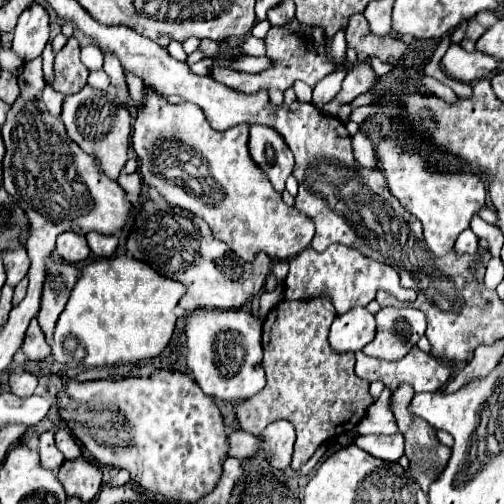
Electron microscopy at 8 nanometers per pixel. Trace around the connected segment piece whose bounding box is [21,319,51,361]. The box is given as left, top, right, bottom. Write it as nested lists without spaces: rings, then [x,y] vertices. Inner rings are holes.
[[[37,319],[31,321],[27,335],[25,335],[25,343],[21,349],[31,361],[43,361],[47,355],[51,355],[51,347],[47,345],[47,341],[43,337],[43,331],[41,331]]]

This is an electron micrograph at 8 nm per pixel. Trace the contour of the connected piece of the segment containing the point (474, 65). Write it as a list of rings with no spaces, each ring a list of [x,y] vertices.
[[[451,45],[443,57],[445,73],[461,83],[479,81],[487,77],[491,71],[495,71],[497,67],[499,61],[495,57],[489,57],[479,51],[467,53],[461,45]]]

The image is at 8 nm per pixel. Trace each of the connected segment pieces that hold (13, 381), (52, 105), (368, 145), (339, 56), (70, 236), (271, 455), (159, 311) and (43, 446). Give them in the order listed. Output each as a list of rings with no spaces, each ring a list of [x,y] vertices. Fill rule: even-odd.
[[[11,373],[9,375],[9,389],[17,397],[31,397],[37,387],[37,377],[31,373]]]
[[[45,87],[43,97],[41,97],[43,105],[47,107],[47,111],[49,111],[51,115],[55,115],[55,117],[61,115],[61,103],[63,103],[63,99],[65,99],[65,97],[63,97],[61,93],[55,93],[53,87]]]
[[[359,131],[353,135],[353,155],[359,165],[365,165],[367,169],[377,169],[377,157],[373,151],[373,143],[365,131]]]
[[[339,29],[339,31],[335,33],[335,37],[331,39],[331,57],[333,57],[337,63],[341,63],[341,67],[347,65],[347,61],[345,61],[345,51],[347,51],[345,31]]]
[[[61,233],[57,237],[57,255],[67,261],[67,263],[79,263],[83,259],[89,257],[89,247],[87,247],[87,241],[83,235],[77,235],[77,233]]]
[[[275,421],[263,429],[259,439],[261,451],[265,453],[265,459],[271,463],[271,467],[285,471],[291,465],[291,453],[295,443],[295,429],[291,427],[291,423]]]
[[[117,255],[109,259],[97,259],[89,263],[77,279],[65,311],[61,313],[55,337],[53,357],[63,365],[89,367],[111,367],[115,363],[137,363],[141,359],[157,357],[167,345],[175,331],[177,303],[185,295],[185,287],[179,281],[165,279],[149,265]],[[73,337],[83,345],[83,361],[67,357],[63,341]]]
[[[47,431],[39,437],[39,455],[41,455],[41,465],[51,469],[51,471],[57,471],[65,457],[61,455],[61,451],[55,447],[55,439],[53,439],[53,431]]]

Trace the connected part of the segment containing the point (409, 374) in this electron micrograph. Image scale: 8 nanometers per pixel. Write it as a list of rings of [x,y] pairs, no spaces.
[[[413,347],[403,359],[399,361],[381,361],[381,359],[373,359],[373,357],[367,357],[363,351],[355,353],[357,355],[357,367],[355,367],[355,373],[365,379],[365,381],[381,381],[385,383],[389,389],[395,391],[395,387],[403,385],[403,383],[409,383],[415,393],[425,393],[425,391],[439,391],[441,387],[445,387],[445,383],[451,379],[451,375],[455,373],[455,367],[445,363],[445,361],[439,361],[437,357],[433,357],[431,353],[423,353],[419,347]]]

